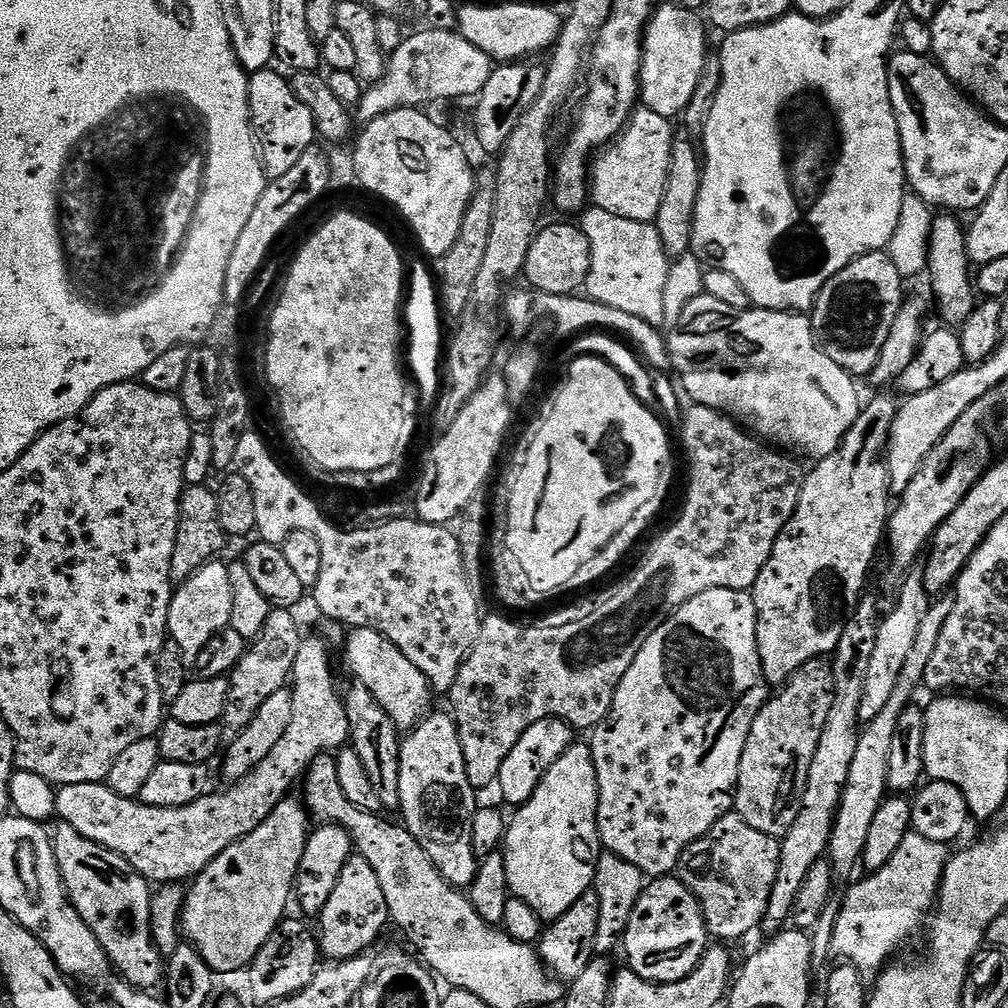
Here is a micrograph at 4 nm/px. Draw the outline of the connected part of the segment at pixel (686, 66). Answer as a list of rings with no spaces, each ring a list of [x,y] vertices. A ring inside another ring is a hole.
[[[671,2],[661,3],[652,13],[652,21],[644,33],[644,57],[640,63],[640,100],[643,107],[654,110],[654,114],[662,114],[669,118],[679,117],[690,106],[690,98],[694,98],[694,90],[704,74],[704,67],[708,65],[708,36],[704,33],[705,21],[697,13],[682,10]]]

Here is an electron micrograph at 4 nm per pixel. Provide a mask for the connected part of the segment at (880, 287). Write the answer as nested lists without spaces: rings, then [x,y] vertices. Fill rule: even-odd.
[[[887,251],[867,252],[865,256],[857,256],[844,267],[816,296],[810,309],[812,332],[816,342],[830,358],[830,362],[838,362],[842,370],[846,370],[853,378],[867,377],[868,371],[878,362],[878,354],[882,354],[882,346],[890,335],[890,326],[894,326],[894,318],[898,318],[898,310],[906,299],[904,293],[905,277],[898,274],[896,262],[888,257]]]

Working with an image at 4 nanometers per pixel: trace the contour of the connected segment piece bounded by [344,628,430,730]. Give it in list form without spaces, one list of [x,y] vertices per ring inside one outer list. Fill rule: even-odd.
[[[357,628],[347,634],[349,636],[348,641],[344,644],[344,660],[348,663],[349,670],[360,679],[361,686],[380,703],[382,710],[380,712],[388,717],[397,729],[411,730],[415,728],[430,712],[430,708],[428,708],[428,692],[430,693],[428,679],[393,644],[369,628]]]

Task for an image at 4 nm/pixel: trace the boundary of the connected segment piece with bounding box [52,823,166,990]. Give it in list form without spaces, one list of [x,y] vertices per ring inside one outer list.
[[[61,823],[59,827],[60,829],[54,832],[52,853],[56,856],[56,868],[60,872],[64,893],[68,895],[72,909],[80,915],[80,920],[88,931],[94,934],[113,969],[133,988],[156,990],[152,988],[158,987],[159,984],[161,987],[166,980],[166,964],[150,934],[150,902],[153,889],[149,881],[138,875],[121,856],[115,856],[110,850],[82,838],[69,824]]]

